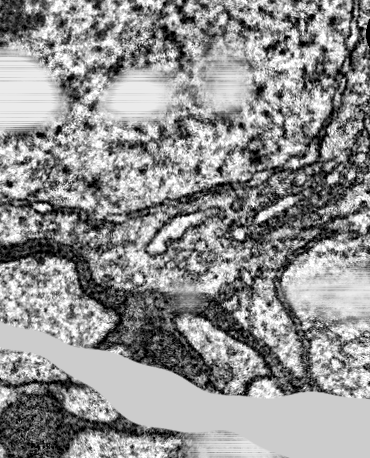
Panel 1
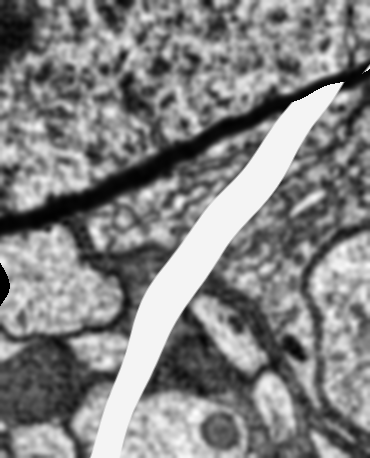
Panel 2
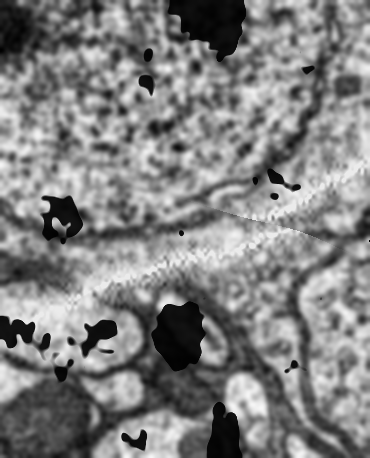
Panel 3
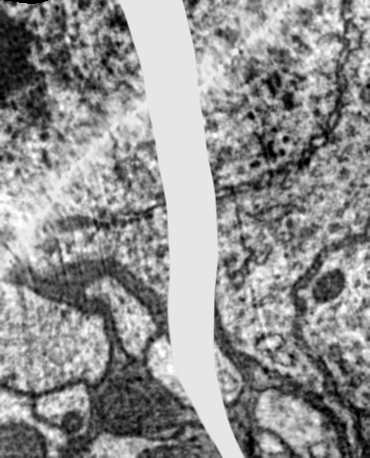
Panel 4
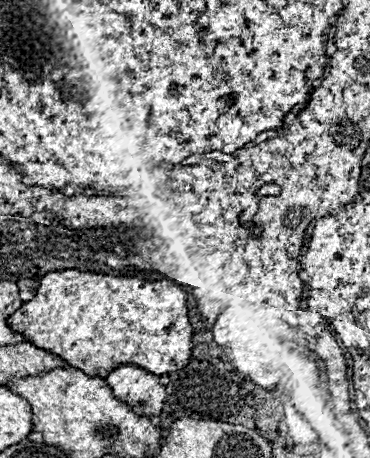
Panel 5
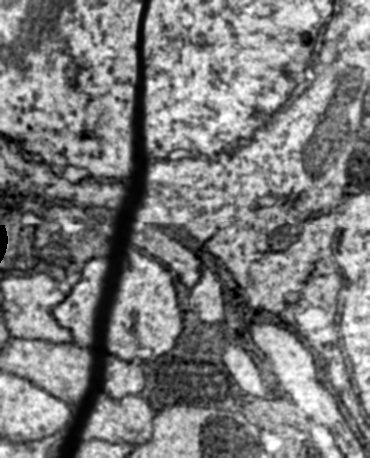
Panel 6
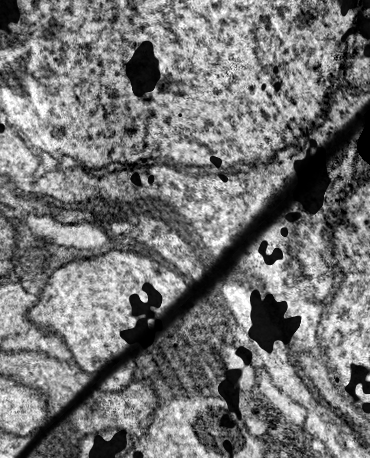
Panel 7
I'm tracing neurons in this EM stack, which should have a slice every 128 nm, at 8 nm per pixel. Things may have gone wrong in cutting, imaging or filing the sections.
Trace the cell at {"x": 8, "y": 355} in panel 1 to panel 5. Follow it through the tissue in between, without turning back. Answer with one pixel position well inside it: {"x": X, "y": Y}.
{"x": 95, "y": 322}

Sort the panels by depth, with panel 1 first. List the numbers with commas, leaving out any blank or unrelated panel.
1, 2, 3, 4, 5, 6, 7

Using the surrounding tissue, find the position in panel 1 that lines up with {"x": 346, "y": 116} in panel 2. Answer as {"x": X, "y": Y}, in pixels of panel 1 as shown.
{"x": 314, "y": 123}

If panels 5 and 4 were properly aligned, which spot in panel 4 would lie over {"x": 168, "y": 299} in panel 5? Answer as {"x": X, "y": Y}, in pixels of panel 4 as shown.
{"x": 101, "y": 315}

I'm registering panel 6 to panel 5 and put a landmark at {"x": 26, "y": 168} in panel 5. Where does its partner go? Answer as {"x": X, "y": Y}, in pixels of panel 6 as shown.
{"x": 36, "y": 166}

